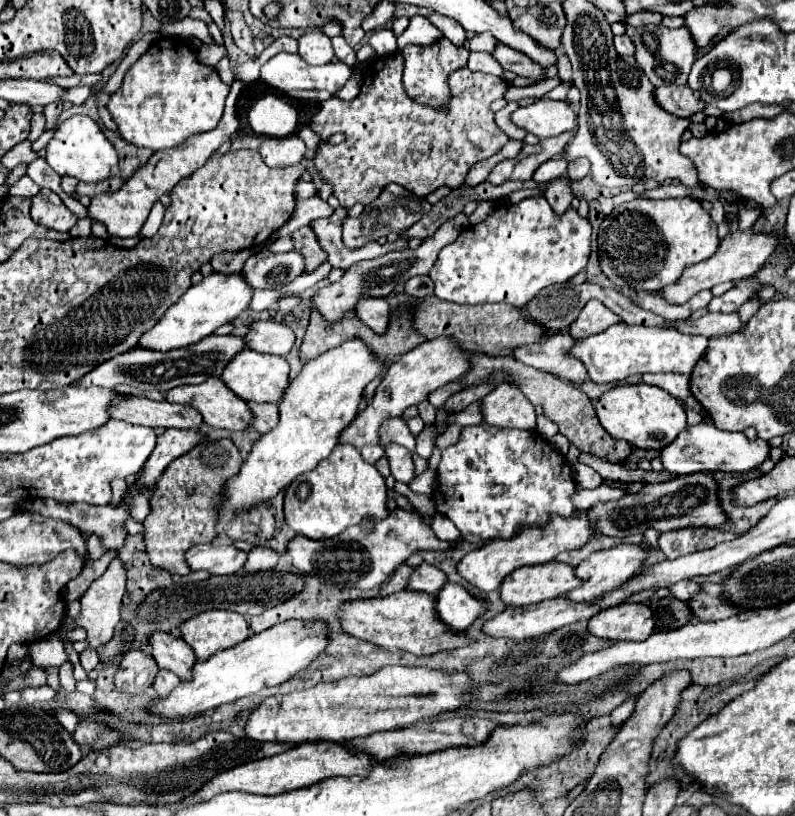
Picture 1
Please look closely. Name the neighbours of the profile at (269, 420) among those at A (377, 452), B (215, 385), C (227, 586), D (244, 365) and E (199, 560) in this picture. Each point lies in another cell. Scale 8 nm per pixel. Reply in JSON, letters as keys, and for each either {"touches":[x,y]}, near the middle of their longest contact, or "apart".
{"A":"apart","B":{"touches":[251,411]},"C":"apart","D":{"touches":[262,402]},"E":"apart"}

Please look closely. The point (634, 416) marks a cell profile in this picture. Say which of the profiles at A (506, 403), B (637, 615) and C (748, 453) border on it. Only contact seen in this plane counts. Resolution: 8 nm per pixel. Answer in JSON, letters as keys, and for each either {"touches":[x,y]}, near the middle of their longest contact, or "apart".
{"A":"apart","B":"apart","C":{"touches":[674,439]}}

